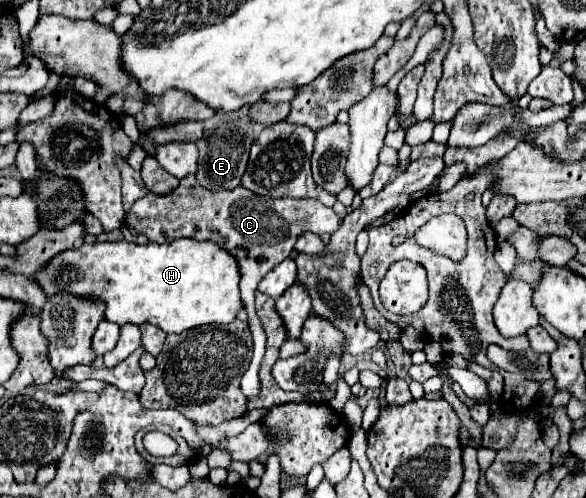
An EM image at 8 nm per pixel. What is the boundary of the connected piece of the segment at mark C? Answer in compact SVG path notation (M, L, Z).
M195 175L185 177L169 195L147 193L141 197L125 215L125 223L135 231L145 233L149 241L155 243L171 243L181 237L191 237L195 241L215 241L225 251L231 251L239 263L239 291L247 313L255 313L253 293L263 275L289 257L295 239L299 239L301 233L311 231L323 235L335 233L341 227L341 219L335 211L317 199L267 199L245 187L209 191L197 183Z

